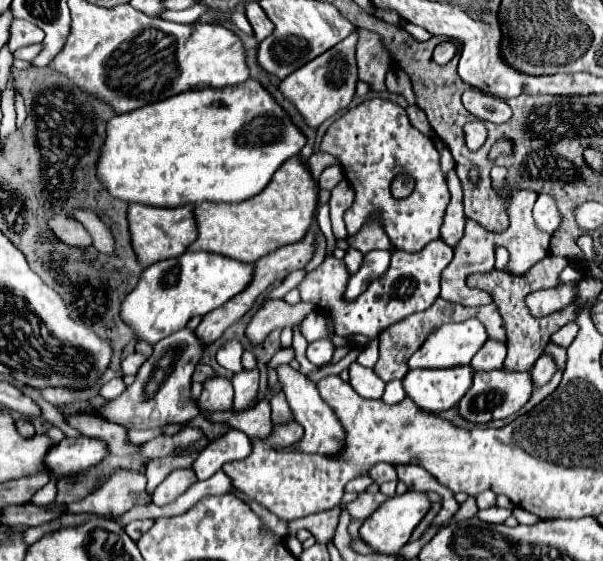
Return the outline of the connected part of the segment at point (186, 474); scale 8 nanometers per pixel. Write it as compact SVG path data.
M176 469L172 471L152 493L154 505L168 505L174 503L184 491L188 491L196 483L194 469Z

